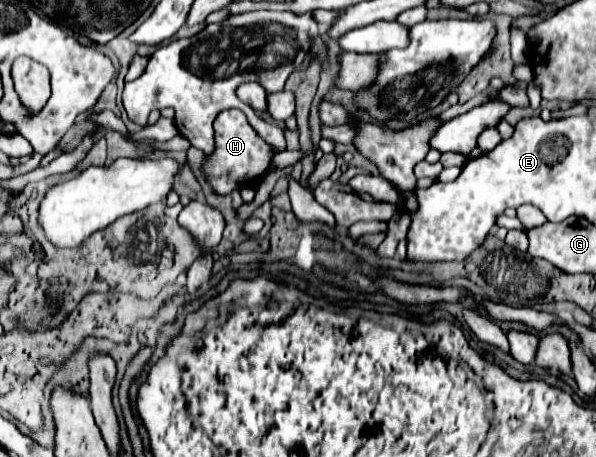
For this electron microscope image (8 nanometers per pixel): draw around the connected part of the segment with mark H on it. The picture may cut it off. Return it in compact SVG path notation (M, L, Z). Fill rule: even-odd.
M239 109L221 111L213 123L213 131L215 131L215 149L213 153L205 155L201 171L215 195L229 195L243 185L245 187L253 185L269 169L275 149L255 133L255 129L249 125L247 117Z

